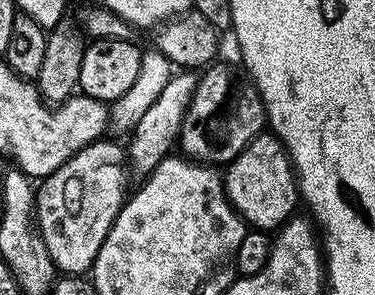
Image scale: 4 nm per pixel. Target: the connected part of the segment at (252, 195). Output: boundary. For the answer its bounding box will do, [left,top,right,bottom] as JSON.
[223,134,299,230]

